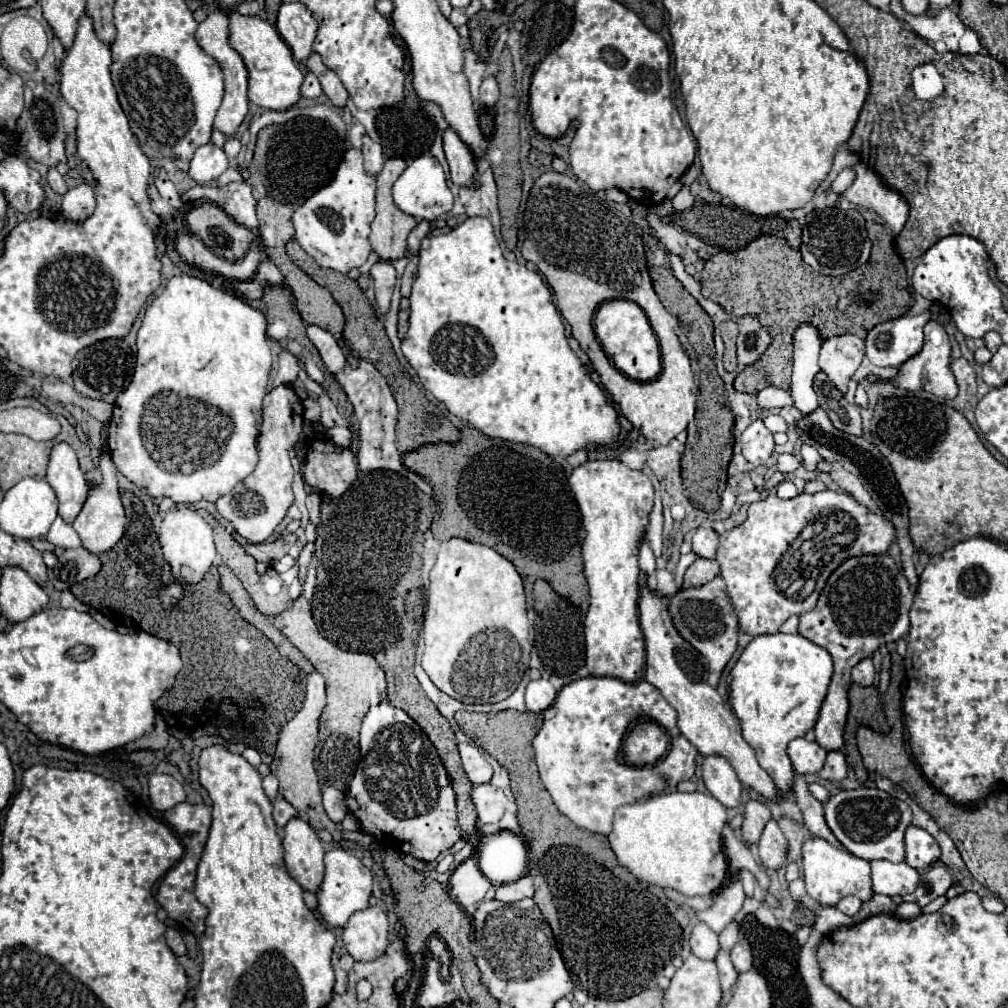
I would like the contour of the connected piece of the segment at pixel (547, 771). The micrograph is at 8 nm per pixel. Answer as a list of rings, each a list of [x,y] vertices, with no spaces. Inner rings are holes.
[[[583,677],[567,683],[555,699],[557,715],[543,723],[533,739],[541,781],[557,809],[575,825],[609,835],[617,807],[637,803],[661,791],[673,791],[679,781],[691,779],[697,769],[697,747],[677,727],[677,711],[649,681],[627,683],[617,677]],[[641,719],[653,719],[671,737],[667,755],[653,765],[635,767],[621,761],[621,745],[629,727]]]

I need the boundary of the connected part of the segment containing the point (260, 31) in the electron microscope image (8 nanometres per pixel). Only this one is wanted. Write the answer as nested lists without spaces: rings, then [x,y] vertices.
[[[229,11],[229,45],[241,55],[249,73],[249,99],[255,105],[285,111],[299,101],[299,87],[303,83],[303,73],[297,67],[287,43],[281,39],[279,31],[269,25],[259,15],[241,15]]]

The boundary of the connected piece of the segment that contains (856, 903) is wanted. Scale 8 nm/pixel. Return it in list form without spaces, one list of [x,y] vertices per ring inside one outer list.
[[[845,897],[845,899],[841,899],[841,901],[839,901],[837,909],[839,909],[839,911],[843,911],[845,915],[851,915],[851,917],[853,917],[853,915],[861,909],[861,901],[859,901],[857,897]]]

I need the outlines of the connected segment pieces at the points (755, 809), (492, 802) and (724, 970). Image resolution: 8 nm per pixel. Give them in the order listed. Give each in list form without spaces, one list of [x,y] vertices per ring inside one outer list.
[[[749,801],[743,809],[743,827],[741,827],[741,833],[743,833],[743,841],[745,843],[757,843],[767,821],[771,819],[771,813],[769,813],[769,807],[765,803],[757,803],[757,801]]]
[[[491,783],[485,785],[475,785],[473,787],[473,803],[477,812],[476,826],[481,833],[483,825],[491,825],[502,819],[505,813],[517,815],[517,804],[513,796],[513,801],[497,787]]]
[[[723,949],[719,951],[719,955],[717,955],[715,963],[717,963],[717,967],[719,967],[723,993],[729,993],[729,991],[731,991],[731,987],[735,985],[735,981],[737,981],[737,975],[739,975],[739,973],[735,971],[735,967],[733,967],[733,963],[731,963],[729,953],[727,953],[727,951],[723,951]]]

